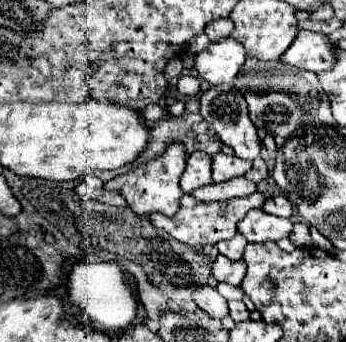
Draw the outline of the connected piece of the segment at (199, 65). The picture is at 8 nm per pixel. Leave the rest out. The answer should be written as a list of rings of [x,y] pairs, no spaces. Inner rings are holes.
[[[224,38],[220,42],[210,42],[202,52],[194,56],[192,70],[204,82],[216,86],[234,80],[240,66],[246,60],[246,50],[240,42]]]

